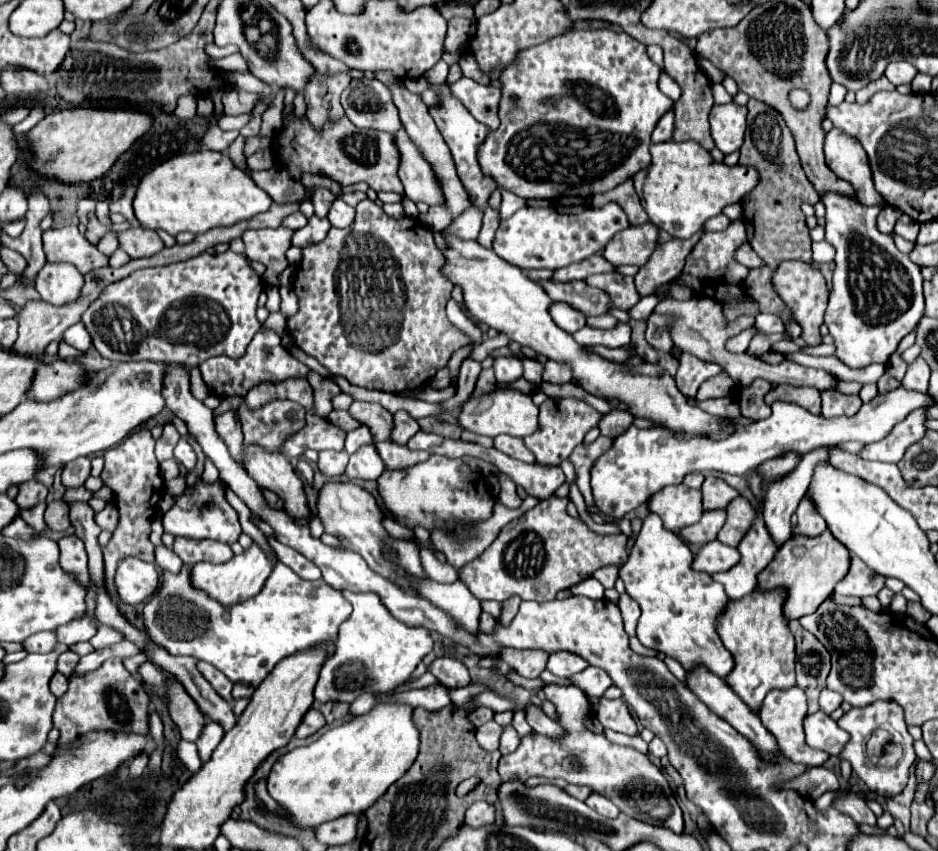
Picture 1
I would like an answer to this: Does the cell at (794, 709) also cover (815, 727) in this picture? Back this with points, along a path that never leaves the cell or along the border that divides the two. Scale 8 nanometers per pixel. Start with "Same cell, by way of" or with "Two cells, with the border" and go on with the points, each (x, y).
Two cells, with the border (809, 714), (807, 714), (807, 717), (803, 722), (806, 743), (811, 748), (822, 750), (823, 752), (829, 753), (831, 756)

